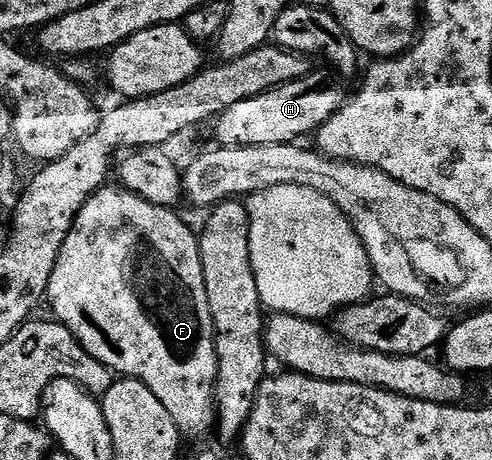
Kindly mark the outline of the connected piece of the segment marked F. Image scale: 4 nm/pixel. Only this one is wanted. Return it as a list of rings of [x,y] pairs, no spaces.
[[[102,187],[87,199],[87,203],[79,211],[73,221],[71,231],[59,251],[59,259],[55,263],[55,271],[49,280],[47,305],[53,308],[52,316],[60,324],[65,325],[75,335],[75,339],[99,363],[103,363],[114,374],[125,379],[141,381],[167,407],[167,415],[175,419],[175,427],[182,438],[201,437],[215,425],[215,386],[217,383],[217,339],[213,335],[213,320],[207,307],[207,287],[203,279],[203,263],[201,262],[201,246],[196,232],[193,233],[173,214],[172,208],[156,205],[124,187],[109,189]]]

